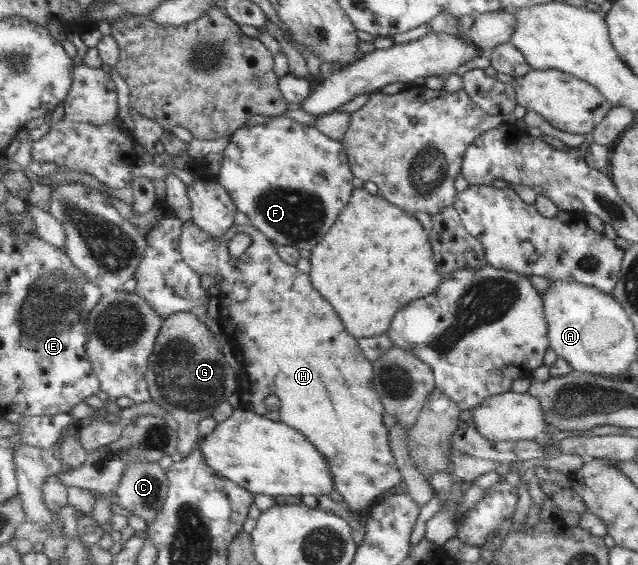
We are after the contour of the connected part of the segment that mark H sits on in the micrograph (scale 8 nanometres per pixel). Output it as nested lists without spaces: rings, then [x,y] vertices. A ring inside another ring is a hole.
[[[192,220],[186,221],[183,223],[179,248],[185,263],[189,263],[200,275],[210,275],[217,281],[214,291],[221,300],[220,319],[223,331],[233,345],[241,365],[241,407],[288,423],[307,435],[330,460],[338,492],[343,495],[355,516],[373,508],[377,504],[377,497],[383,497],[399,487],[405,481],[405,476],[398,466],[398,459],[391,445],[392,432],[385,425],[386,404],[375,387],[375,361],[365,355],[359,339],[347,331],[335,307],[313,287],[311,275],[287,263],[274,240],[252,223],[235,224],[225,235],[215,237],[203,231]],[[237,233],[249,234],[253,243],[242,257],[233,258],[229,243]],[[273,393],[282,401],[278,411],[268,411],[265,405],[265,399]]]

